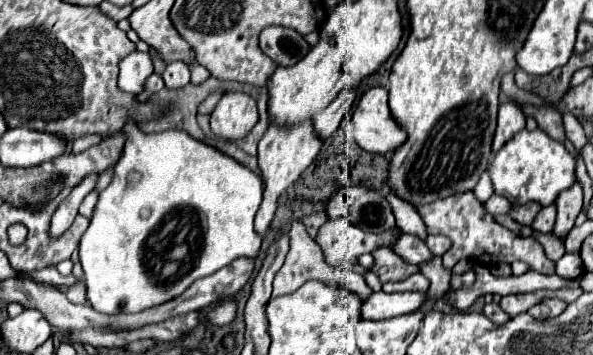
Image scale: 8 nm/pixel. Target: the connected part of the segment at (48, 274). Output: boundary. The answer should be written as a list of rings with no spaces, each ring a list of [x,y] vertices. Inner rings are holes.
[[[45,268],[45,270],[41,270],[41,272],[29,272],[29,274],[23,274],[23,276],[31,276],[35,282],[59,284],[59,286],[69,286],[69,284],[75,284],[75,282],[77,282],[73,276],[63,278],[55,268]]]

